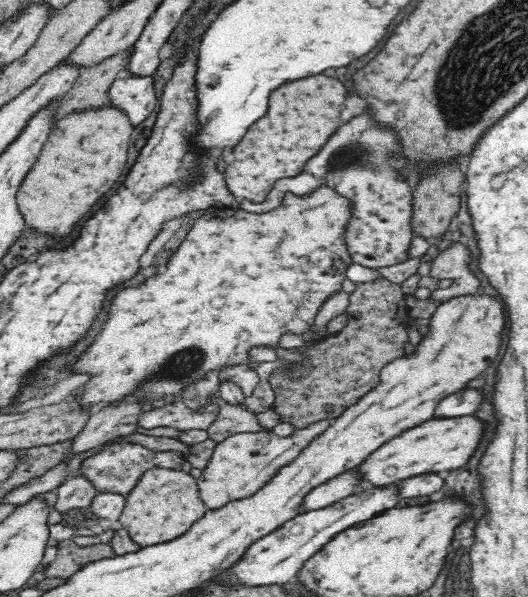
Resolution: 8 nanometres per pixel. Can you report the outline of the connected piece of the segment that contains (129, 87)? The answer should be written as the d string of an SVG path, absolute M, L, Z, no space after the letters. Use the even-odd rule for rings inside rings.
M126 72L110 87L111 103L131 117L134 125L144 122L156 109L158 97L154 89L154 79L155 75L140 76Z

